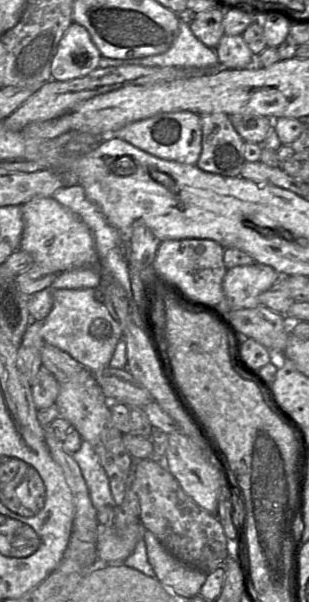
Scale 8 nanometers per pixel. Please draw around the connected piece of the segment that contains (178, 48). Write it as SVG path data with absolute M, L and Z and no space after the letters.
M180 21L178 35L166 52L137 59L101 57L98 67L138 65L143 67L213 68L217 63L218 58L214 49L207 47L198 40L191 32L188 23Z

